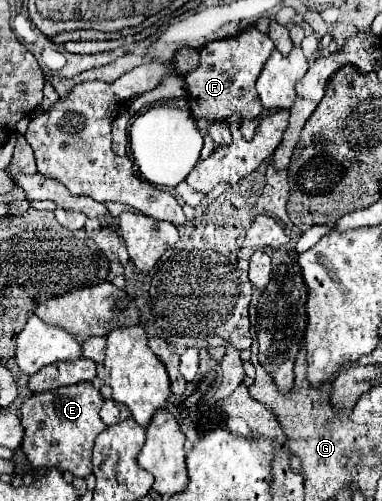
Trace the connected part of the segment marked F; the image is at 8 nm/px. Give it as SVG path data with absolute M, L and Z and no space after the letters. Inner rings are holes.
M247 27L235 37L211 41L201 47L199 67L183 77L187 83L187 103L191 115L205 121L229 121L233 115L239 115L239 121L259 117L263 107L255 91L255 81L271 51L273 41L257 27Z

